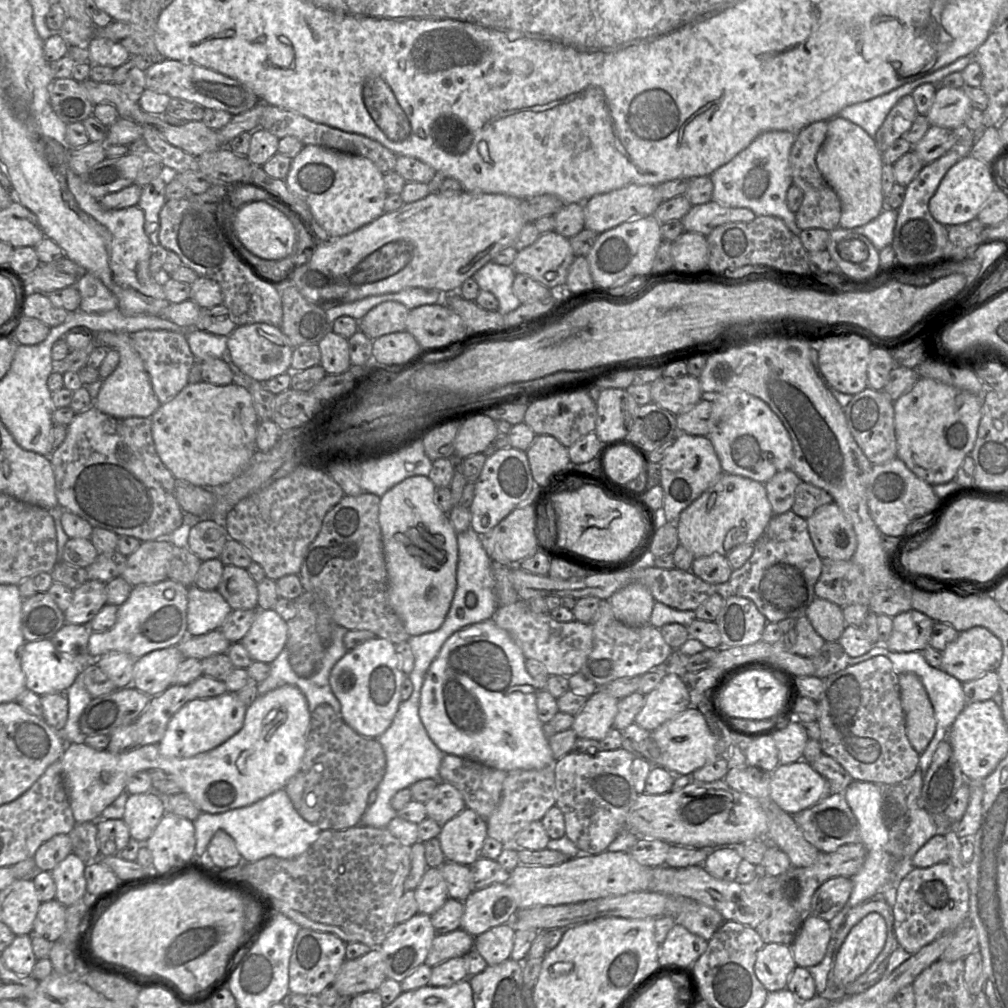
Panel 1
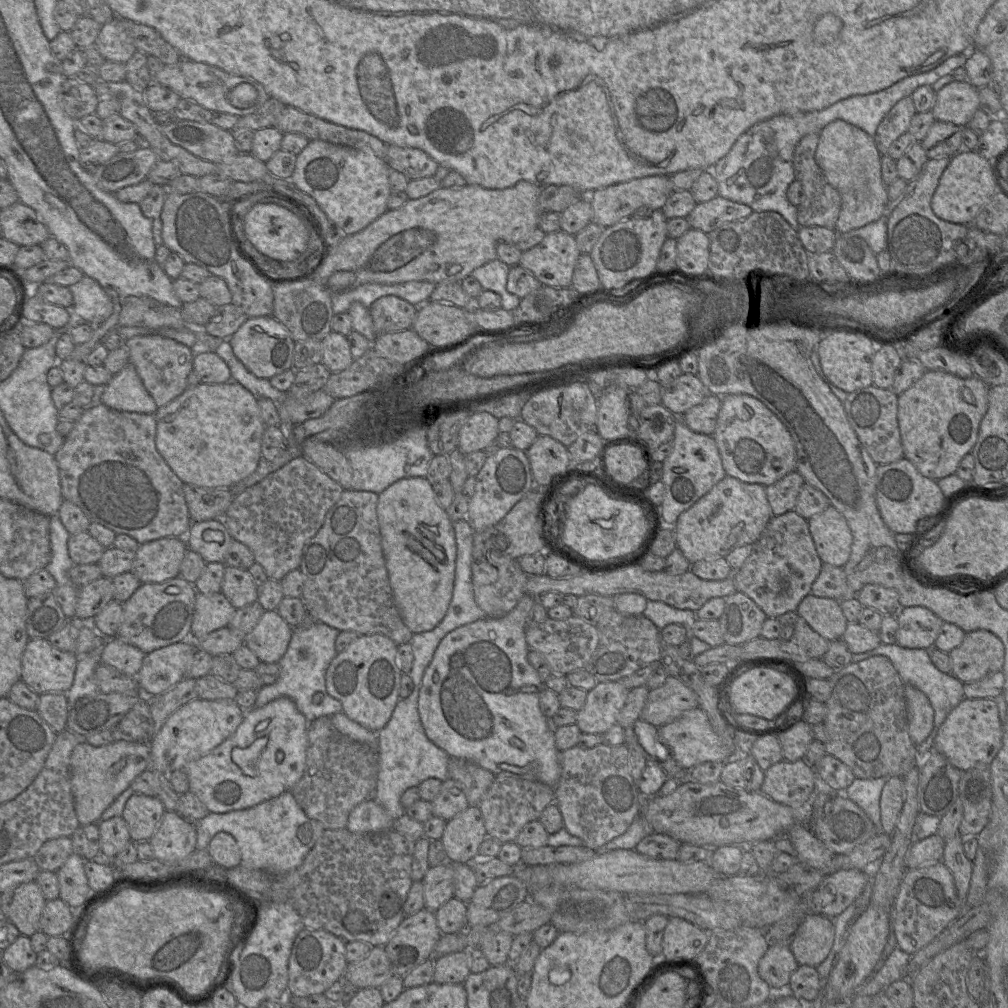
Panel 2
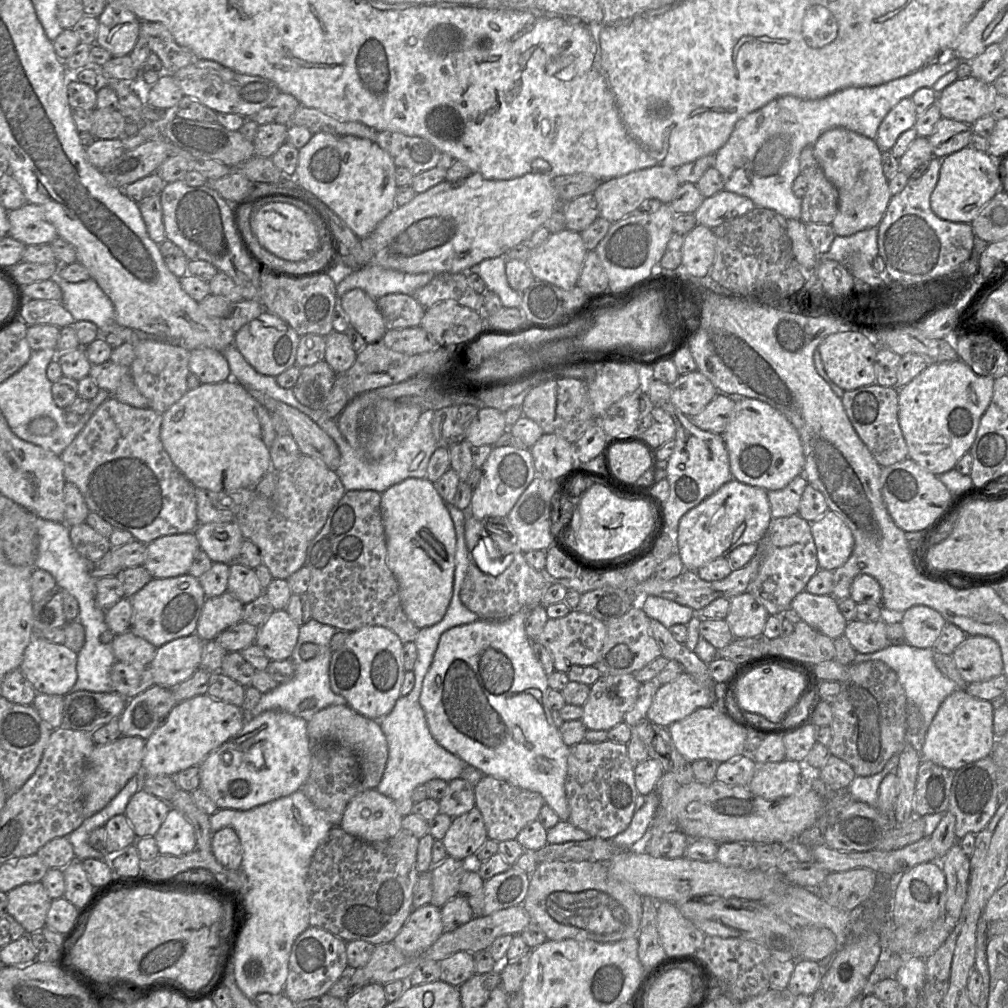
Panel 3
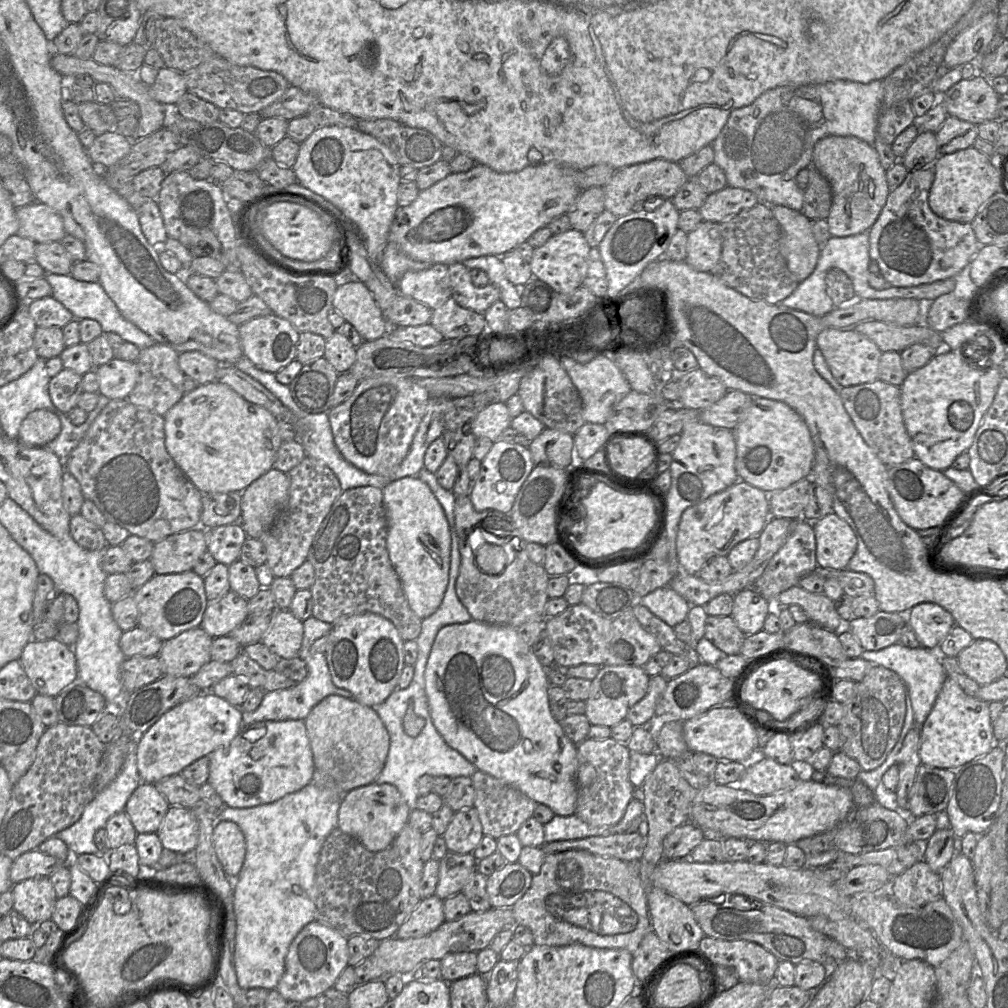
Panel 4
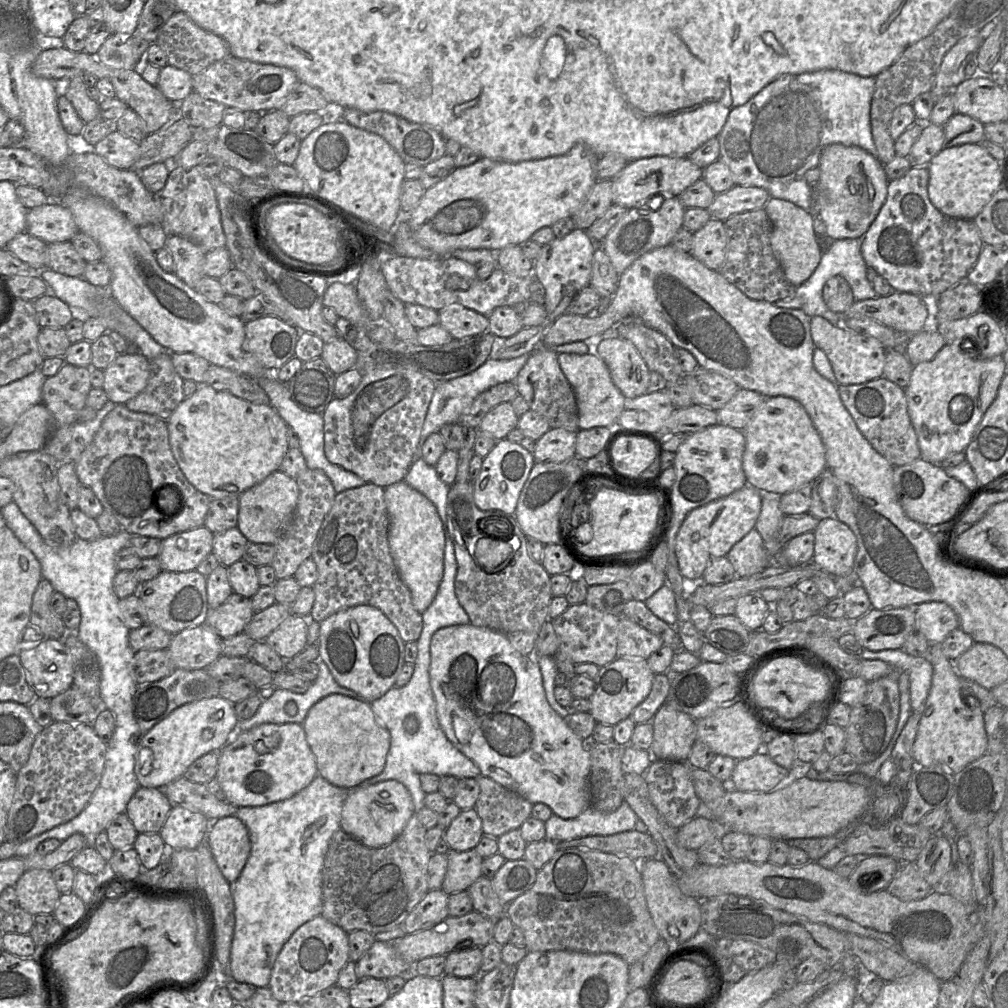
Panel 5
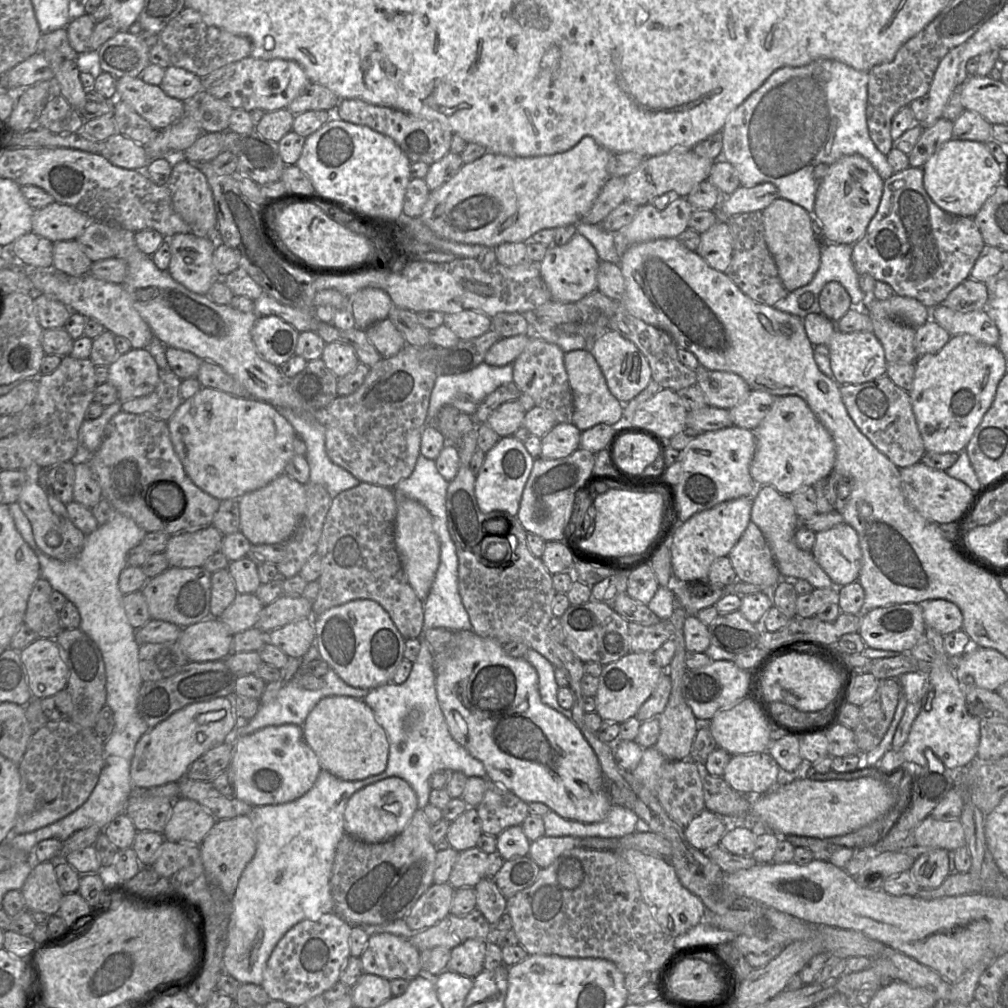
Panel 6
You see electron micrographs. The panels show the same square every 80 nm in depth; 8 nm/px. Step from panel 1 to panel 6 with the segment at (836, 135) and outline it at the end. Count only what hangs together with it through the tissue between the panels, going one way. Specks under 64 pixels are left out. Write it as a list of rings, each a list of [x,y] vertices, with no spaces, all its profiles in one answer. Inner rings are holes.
[[[859,154],[840,158],[829,166],[826,176],[819,182],[814,205],[814,215],[820,220],[823,236],[827,242],[853,245],[866,233],[875,216],[883,194],[884,180],[872,164]]]

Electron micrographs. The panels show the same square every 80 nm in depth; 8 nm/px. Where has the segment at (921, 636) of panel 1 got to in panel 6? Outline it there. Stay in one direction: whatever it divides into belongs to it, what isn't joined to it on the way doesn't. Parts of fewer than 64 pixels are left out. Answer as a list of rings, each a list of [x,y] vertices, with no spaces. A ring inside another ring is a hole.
[[[933,599],[920,605],[922,605],[922,614],[926,627],[935,629],[943,636],[962,629],[963,616],[956,604],[945,599]]]

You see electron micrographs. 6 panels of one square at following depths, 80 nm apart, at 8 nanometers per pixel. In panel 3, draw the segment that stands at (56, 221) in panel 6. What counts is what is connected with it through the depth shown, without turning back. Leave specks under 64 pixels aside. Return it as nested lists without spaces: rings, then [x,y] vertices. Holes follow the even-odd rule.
[[[25,203],[22,207],[8,211],[10,225],[8,235],[26,246],[50,244],[58,233],[45,218],[42,209],[35,204]]]

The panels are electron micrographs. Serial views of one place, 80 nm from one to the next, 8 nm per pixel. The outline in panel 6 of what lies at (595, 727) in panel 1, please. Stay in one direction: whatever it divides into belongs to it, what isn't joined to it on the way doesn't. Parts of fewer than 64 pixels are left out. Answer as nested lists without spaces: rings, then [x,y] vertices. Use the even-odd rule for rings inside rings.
[[[631,652],[618,661],[604,665],[598,676],[599,685],[594,696],[595,712],[602,720],[618,724],[635,717],[642,704],[653,693],[665,671],[657,664],[653,652]]]

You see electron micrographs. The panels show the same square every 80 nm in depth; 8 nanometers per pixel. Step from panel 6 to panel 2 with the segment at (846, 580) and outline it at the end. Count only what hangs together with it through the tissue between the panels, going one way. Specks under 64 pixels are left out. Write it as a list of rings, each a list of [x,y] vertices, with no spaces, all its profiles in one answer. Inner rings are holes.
[[[832,505],[808,519],[808,527],[823,564],[843,567],[851,554],[853,536],[844,516]]]

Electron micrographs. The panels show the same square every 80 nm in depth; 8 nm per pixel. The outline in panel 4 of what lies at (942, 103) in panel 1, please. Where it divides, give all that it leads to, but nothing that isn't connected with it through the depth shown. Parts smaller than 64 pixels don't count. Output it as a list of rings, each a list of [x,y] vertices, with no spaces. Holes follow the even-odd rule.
[[[976,74],[970,79],[962,79],[943,95],[939,95],[949,116],[975,125],[999,120],[1000,98],[990,80],[983,74]]]

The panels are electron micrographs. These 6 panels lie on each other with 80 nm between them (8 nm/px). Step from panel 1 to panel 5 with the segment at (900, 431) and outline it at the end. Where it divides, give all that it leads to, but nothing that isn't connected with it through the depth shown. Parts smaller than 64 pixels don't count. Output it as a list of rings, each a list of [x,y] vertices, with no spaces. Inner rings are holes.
[[[965,339],[946,344],[936,356],[913,366],[905,390],[907,410],[915,430],[921,458],[940,465],[950,455],[965,451],[984,413],[997,396],[1001,381],[1006,374],[1002,355],[980,359],[966,351],[979,349],[971,341],[962,349]]]

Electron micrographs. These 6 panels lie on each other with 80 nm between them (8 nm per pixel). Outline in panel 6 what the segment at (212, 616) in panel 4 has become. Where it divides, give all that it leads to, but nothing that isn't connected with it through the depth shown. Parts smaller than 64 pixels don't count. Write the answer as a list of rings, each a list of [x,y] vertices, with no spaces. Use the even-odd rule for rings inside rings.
[[[237,594],[219,619],[231,634],[238,634],[256,626],[264,605],[256,594]]]

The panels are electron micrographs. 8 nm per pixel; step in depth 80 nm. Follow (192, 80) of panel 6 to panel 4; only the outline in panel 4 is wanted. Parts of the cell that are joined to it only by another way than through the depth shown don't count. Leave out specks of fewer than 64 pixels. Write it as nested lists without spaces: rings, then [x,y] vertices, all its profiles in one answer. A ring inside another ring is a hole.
[[[166,66],[159,69],[151,86],[151,96],[161,104],[177,104],[187,91],[183,73]]]

